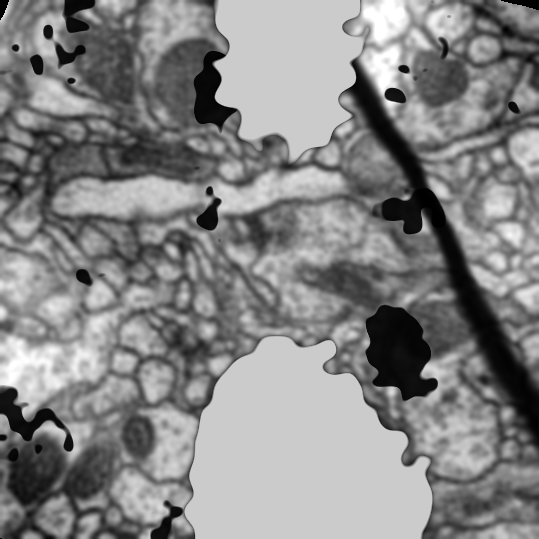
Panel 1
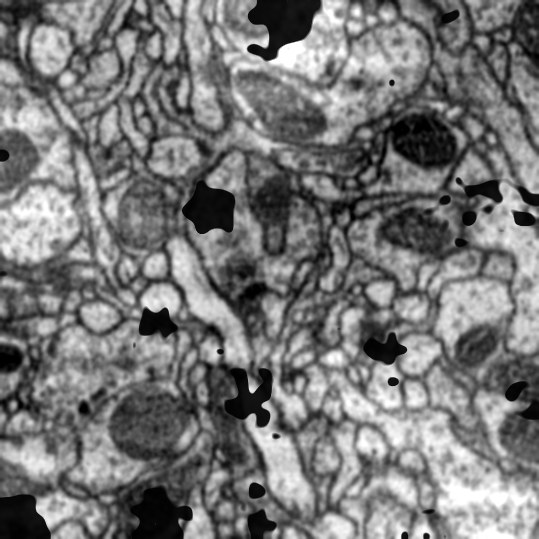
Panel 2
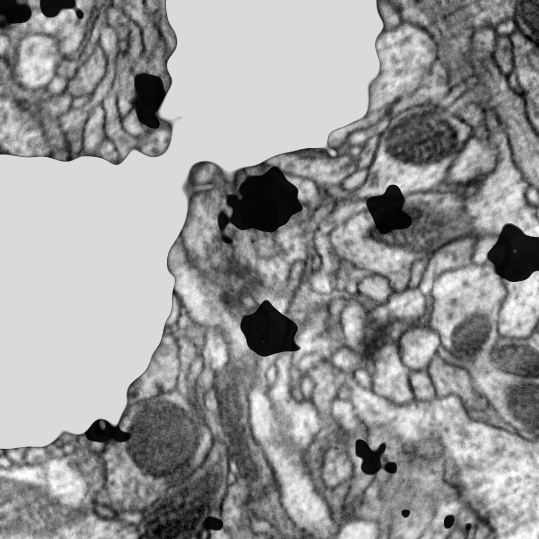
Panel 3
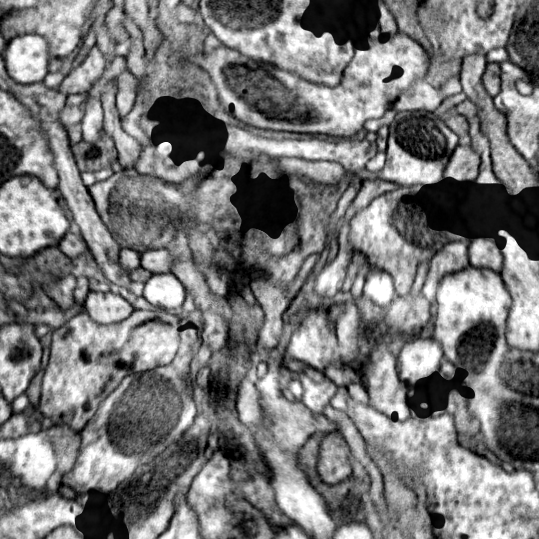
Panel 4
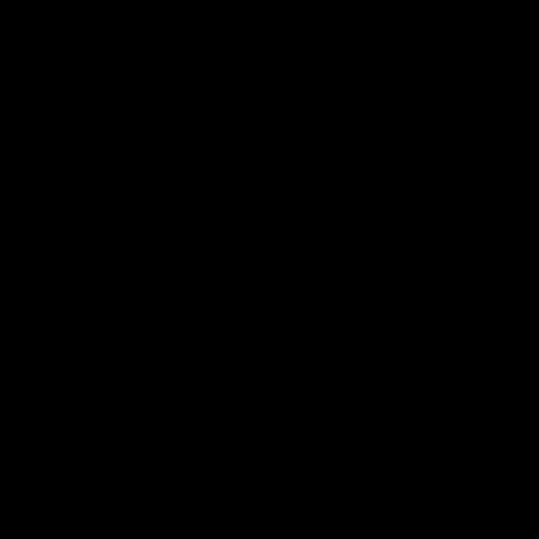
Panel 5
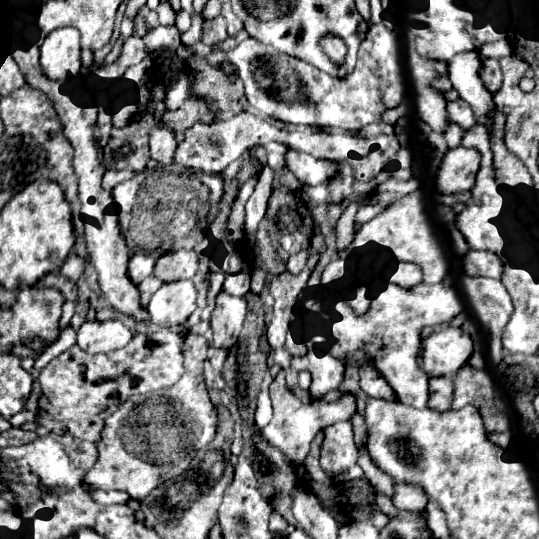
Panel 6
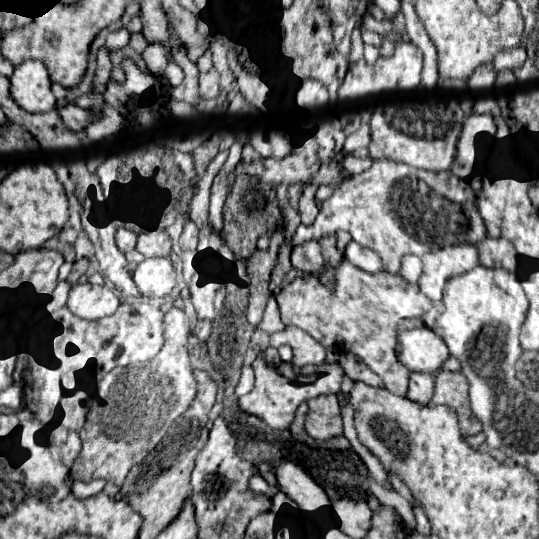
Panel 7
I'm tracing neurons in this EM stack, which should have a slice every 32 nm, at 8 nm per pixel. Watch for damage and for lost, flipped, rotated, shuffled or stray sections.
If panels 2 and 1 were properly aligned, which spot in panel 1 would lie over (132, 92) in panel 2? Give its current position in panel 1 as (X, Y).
(458, 221)

